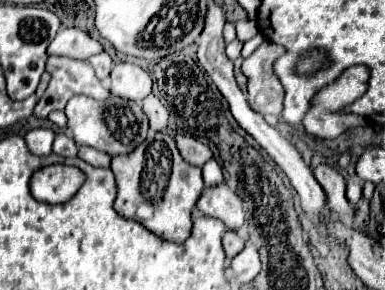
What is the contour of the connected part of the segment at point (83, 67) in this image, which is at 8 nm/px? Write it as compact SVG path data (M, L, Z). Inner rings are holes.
M50 55L46 71L52 75L52 79L46 93L34 107L34 117L46 119L52 111L64 111L68 99L74 95L94 97L96 101L110 97L110 91L96 79L94 69L86 61Z

